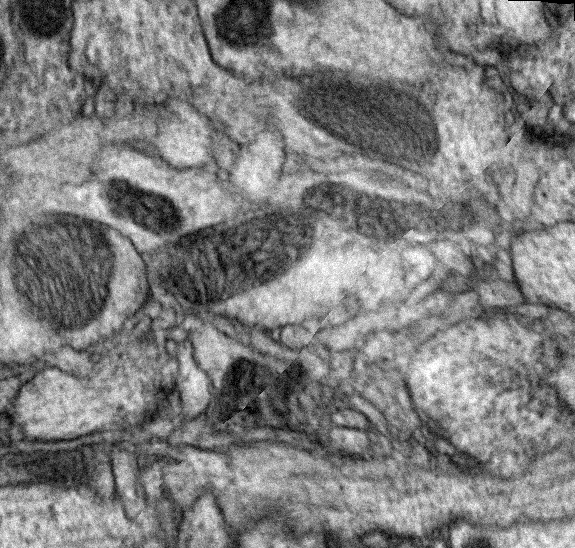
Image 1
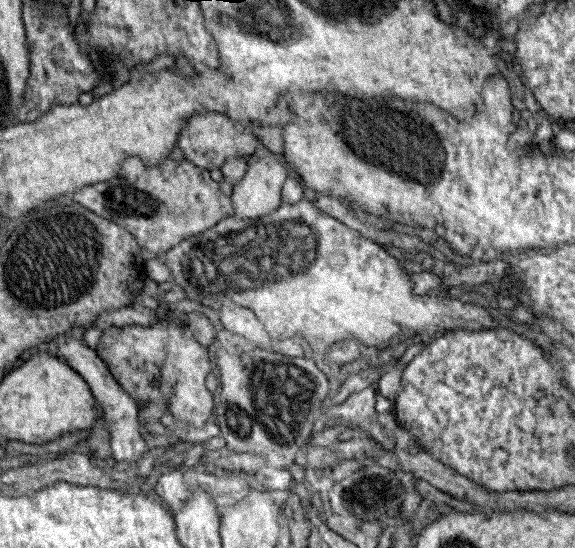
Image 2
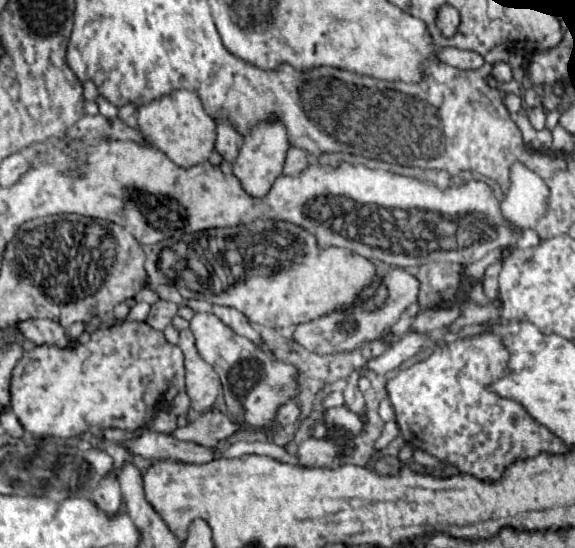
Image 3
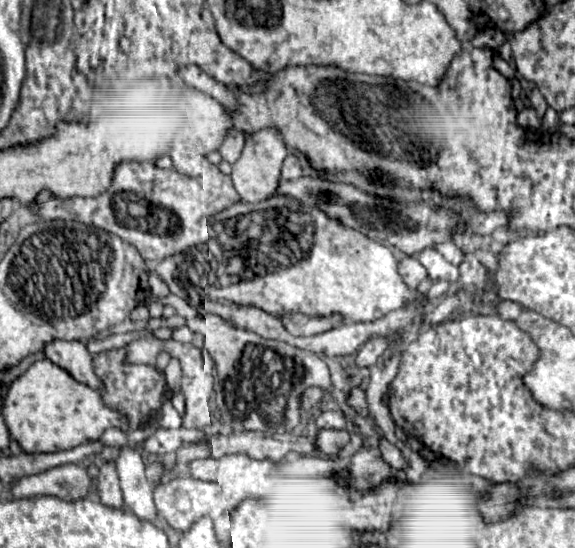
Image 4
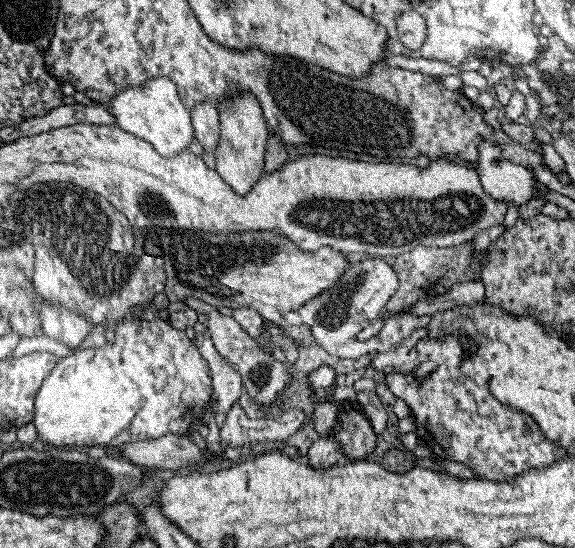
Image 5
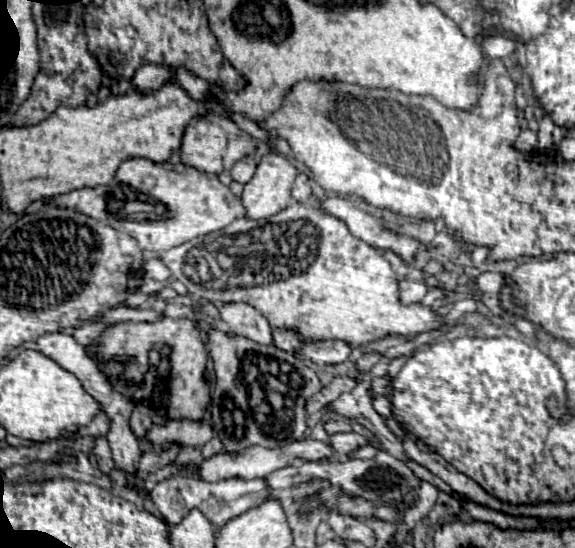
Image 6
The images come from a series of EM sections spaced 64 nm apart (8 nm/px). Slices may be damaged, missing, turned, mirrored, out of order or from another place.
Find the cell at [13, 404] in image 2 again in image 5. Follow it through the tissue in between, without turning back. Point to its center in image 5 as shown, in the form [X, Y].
[86, 400]

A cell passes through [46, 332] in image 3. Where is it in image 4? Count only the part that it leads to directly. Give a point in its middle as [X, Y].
[73, 356]

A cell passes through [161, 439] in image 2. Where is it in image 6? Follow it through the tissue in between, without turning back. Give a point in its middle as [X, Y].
[144, 416]

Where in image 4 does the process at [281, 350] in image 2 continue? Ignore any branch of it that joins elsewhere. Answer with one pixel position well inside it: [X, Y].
[301, 326]

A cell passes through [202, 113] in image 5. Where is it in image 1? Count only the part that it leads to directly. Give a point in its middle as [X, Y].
[227, 152]

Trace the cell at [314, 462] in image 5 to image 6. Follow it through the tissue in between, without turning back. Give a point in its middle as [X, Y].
[343, 443]

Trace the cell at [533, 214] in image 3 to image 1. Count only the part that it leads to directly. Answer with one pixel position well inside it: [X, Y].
[516, 207]

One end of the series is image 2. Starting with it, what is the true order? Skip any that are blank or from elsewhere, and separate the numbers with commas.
2, 6, 4, 1, 3, 5

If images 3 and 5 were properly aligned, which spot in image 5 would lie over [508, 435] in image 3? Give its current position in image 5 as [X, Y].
[523, 447]

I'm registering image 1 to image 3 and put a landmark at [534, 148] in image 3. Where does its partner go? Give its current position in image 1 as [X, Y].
[535, 135]

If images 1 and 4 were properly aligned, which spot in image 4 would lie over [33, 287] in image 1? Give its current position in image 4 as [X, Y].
[29, 280]

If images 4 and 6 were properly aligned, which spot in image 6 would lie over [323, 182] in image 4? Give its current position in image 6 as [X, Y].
[333, 193]

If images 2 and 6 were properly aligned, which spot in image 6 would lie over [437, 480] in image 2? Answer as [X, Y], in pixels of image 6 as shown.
[451, 481]

